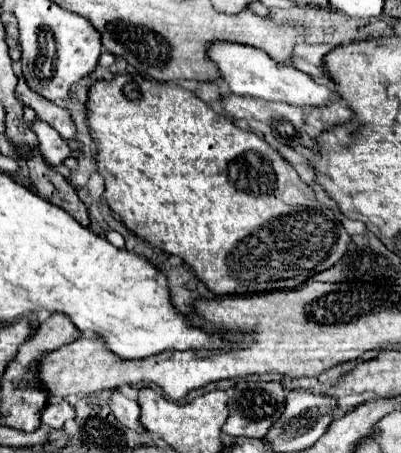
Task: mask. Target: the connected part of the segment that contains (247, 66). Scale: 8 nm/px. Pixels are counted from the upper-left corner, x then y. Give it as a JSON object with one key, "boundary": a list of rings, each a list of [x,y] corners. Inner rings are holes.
{"boundary":[[[214,41],[208,47],[206,55],[210,61],[218,67],[218,73],[222,75],[220,79],[228,85],[228,89],[234,95],[250,95],[250,97],[262,97],[266,101],[284,101],[288,105],[304,107],[304,105],[326,105],[330,95],[334,93],[328,87],[316,85],[310,75],[298,71],[292,65],[286,63],[276,63],[270,55],[256,47],[248,45],[238,45],[230,41]]]}

